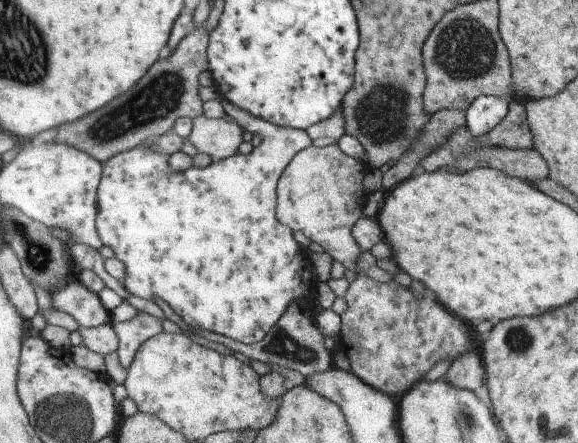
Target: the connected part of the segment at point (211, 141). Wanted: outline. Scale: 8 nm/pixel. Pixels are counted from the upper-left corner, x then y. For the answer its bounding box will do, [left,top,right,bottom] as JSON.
[188,115,243,161]

